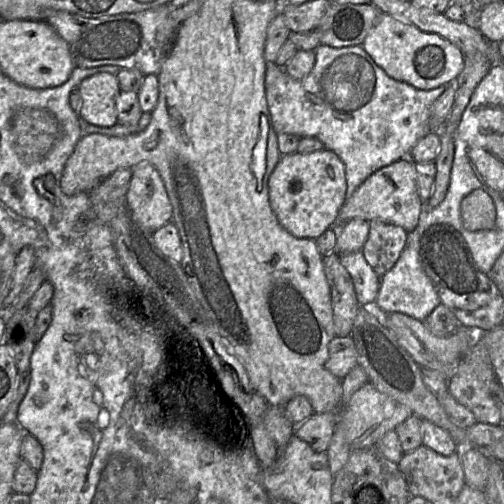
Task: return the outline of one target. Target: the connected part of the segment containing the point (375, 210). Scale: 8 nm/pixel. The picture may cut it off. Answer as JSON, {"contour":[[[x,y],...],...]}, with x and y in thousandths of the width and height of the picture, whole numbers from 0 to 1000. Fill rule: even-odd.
{"contour":[[[800,313],[736,345],[688,393],[671,423],[669,444],[688,442],[706,433],[728,438],[750,435],[794,448],[812,462],[825,452],[839,415],[823,323],[812,313]]]}

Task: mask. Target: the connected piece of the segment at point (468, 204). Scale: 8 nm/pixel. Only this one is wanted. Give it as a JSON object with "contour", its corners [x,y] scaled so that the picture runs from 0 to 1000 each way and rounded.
{"contour":[[[942,377],[917,395],[913,429],[923,454],[946,460],[980,448],[984,419],[968,385]]]}

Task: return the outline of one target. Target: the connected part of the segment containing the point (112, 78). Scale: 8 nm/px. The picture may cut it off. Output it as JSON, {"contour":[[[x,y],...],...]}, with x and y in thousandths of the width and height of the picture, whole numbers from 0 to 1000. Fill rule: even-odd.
{"contour":[[[198,143],[169,155],[153,175],[163,208],[157,230],[185,248],[218,252],[234,244],[230,214],[240,183],[230,149]]]}

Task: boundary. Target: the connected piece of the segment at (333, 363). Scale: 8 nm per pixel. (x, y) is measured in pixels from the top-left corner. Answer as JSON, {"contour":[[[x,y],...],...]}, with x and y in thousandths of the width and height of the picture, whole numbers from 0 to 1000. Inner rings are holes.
{"contour":[[[665,669],[651,687],[645,730],[663,746],[681,752],[706,724],[710,700],[698,669]]]}

